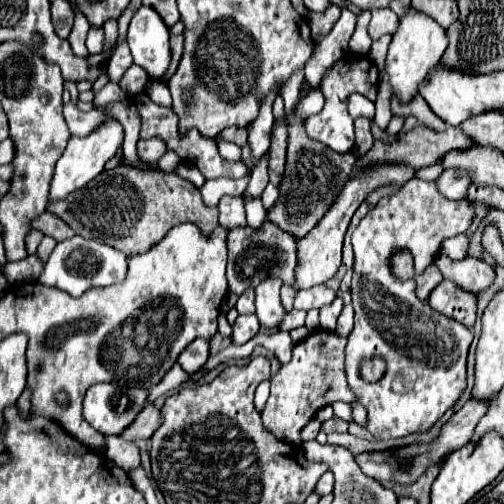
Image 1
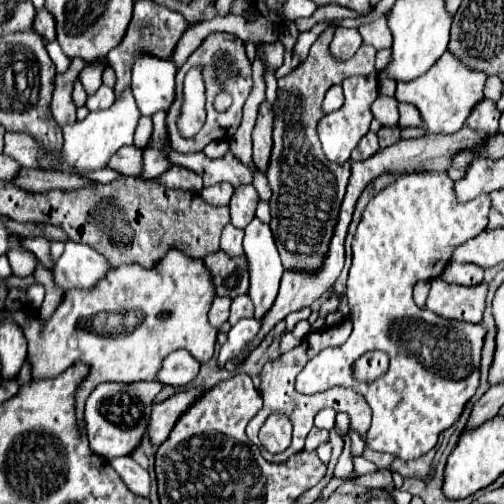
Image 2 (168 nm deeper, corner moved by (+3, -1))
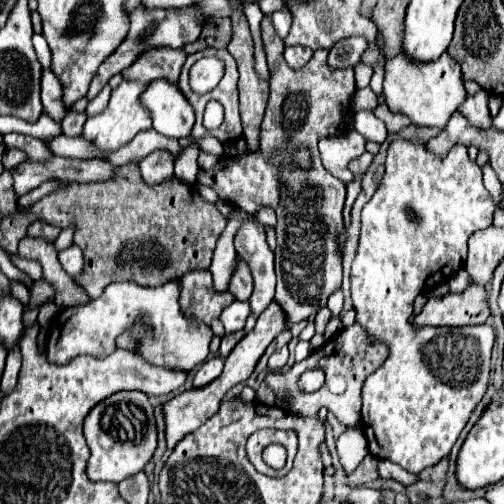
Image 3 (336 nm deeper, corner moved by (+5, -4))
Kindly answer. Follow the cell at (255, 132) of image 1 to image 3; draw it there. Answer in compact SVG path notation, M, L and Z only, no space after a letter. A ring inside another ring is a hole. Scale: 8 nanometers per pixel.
M288 46L286 52L284 52L284 56L286 56L288 66L292 66L292 68L302 68L302 66L310 60L312 50L306 48L306 46Z

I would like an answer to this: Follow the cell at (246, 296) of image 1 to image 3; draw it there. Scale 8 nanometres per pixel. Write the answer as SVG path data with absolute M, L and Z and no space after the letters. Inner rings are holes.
M232 302L222 314L220 314L220 322L226 328L226 334L244 330L244 322L250 314L250 304L248 302Z

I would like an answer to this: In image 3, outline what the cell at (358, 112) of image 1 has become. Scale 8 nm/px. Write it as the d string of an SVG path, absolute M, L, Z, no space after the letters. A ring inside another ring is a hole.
M356 112L354 114L354 130L360 132L366 140L382 144L386 140L386 128L380 120L372 116L372 112Z

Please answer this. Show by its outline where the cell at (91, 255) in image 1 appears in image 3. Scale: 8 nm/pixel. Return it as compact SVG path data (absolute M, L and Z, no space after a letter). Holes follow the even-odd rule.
M72 244L72 246L66 248L66 250L60 250L58 254L60 254L60 264L62 264L62 268L64 268L70 276L78 276L78 274L82 272L84 258L82 258L82 250L80 250L76 244Z

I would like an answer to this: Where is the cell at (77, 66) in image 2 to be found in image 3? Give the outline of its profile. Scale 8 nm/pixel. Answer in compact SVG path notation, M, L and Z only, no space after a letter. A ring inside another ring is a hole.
M42 68L42 80L40 80L40 96L42 96L42 106L44 106L44 112L54 120L54 122L60 122L66 114L66 108L62 104L62 88L58 84L58 78L48 70L48 68Z

